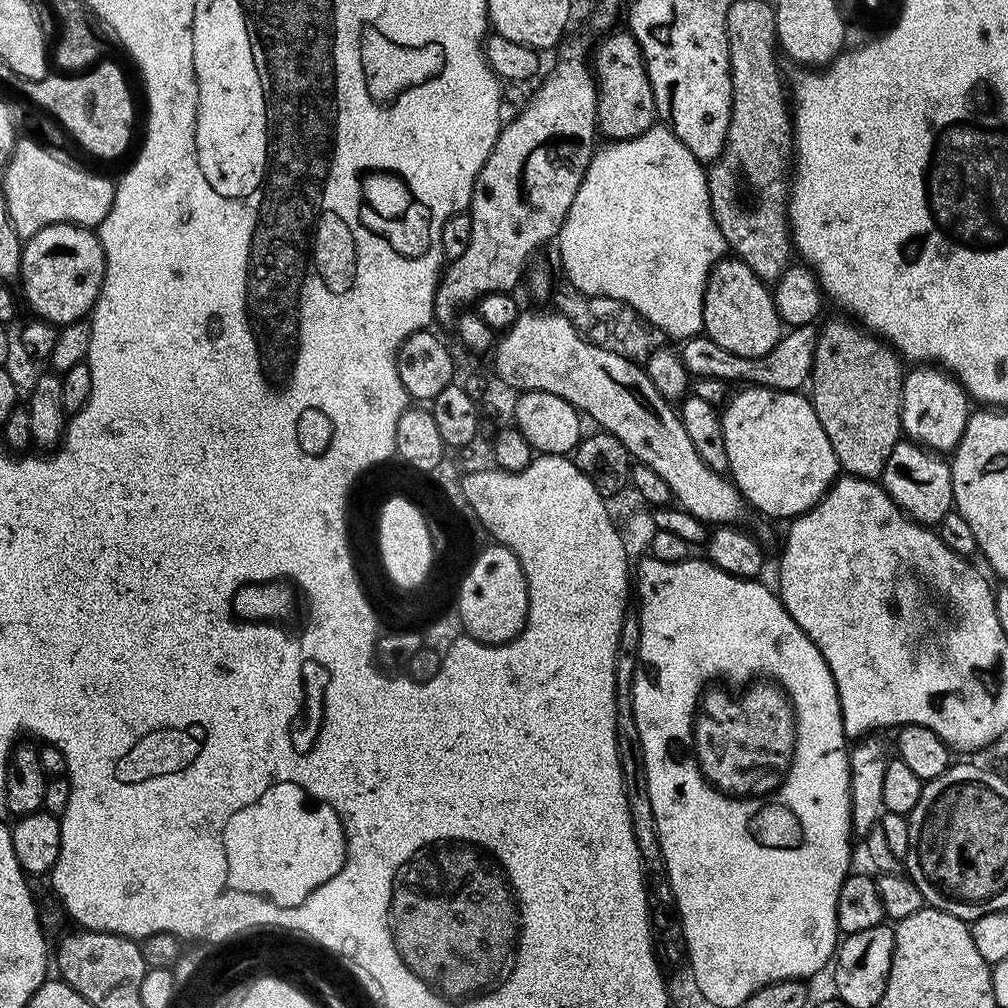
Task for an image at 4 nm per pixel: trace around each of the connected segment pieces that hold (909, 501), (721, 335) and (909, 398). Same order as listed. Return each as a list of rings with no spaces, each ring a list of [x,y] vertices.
[[[907,438],[896,441],[894,450],[890,450],[890,458],[886,462],[882,473],[882,487],[888,497],[896,503],[897,508],[909,521],[920,526],[936,526],[942,517],[953,511],[952,499],[952,470],[949,461],[943,455],[937,454],[919,444],[913,444]]]
[[[739,258],[721,260],[710,280],[714,291],[704,301],[704,332],[718,342],[718,346],[730,350],[735,356],[757,360],[770,354],[770,350],[774,350],[780,342],[782,321],[769,285]]]
[[[916,366],[912,373],[904,376],[904,387],[900,389],[900,427],[903,435],[915,436],[960,436],[966,430],[970,415],[970,398],[964,385],[955,375],[941,370],[936,366]]]

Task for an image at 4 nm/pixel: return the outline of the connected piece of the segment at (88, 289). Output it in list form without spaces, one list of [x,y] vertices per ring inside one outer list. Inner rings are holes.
[[[51,224],[38,234],[27,237],[22,244],[19,280],[24,287],[22,300],[29,304],[41,321],[50,325],[63,326],[76,320],[83,320],[96,306],[96,299],[104,285],[104,251],[99,235],[95,231],[82,228],[79,224]]]

